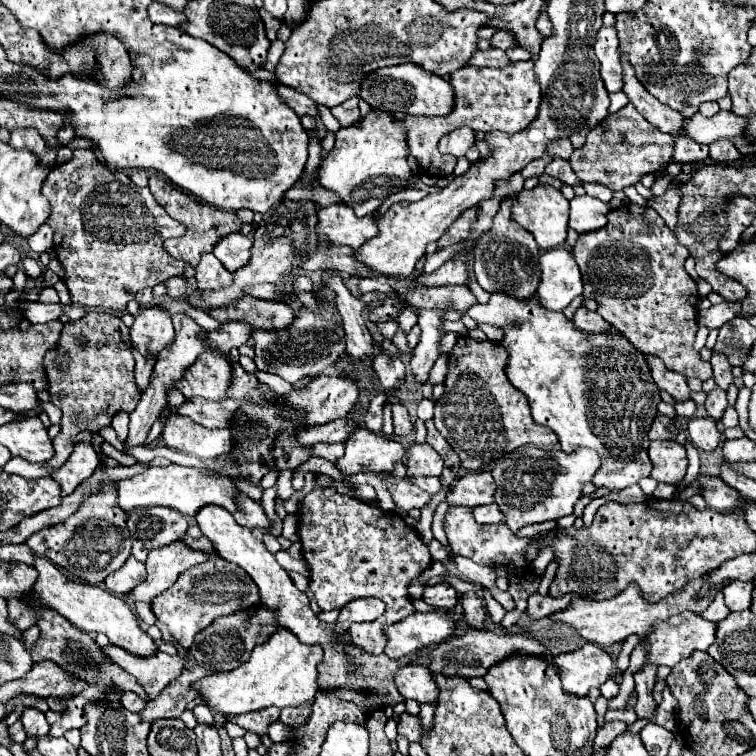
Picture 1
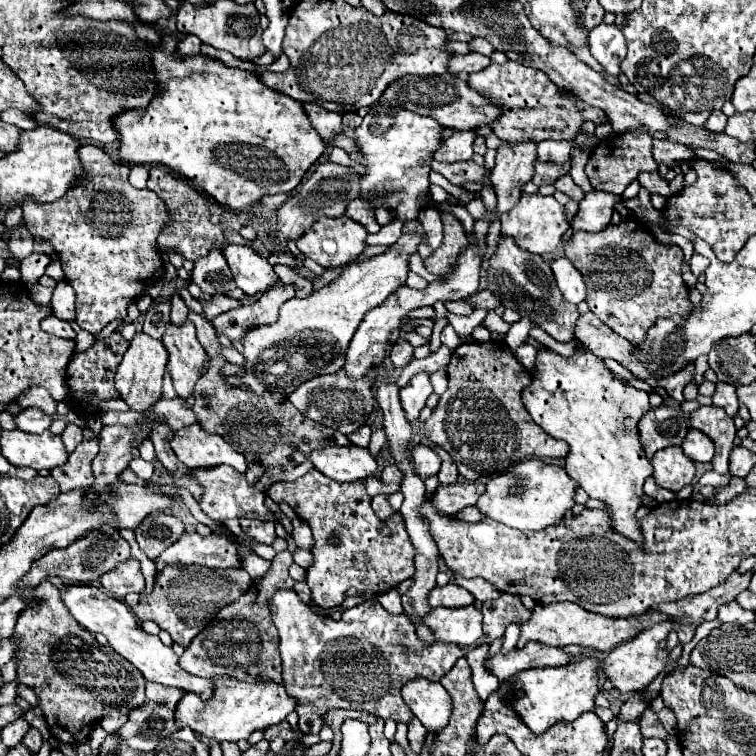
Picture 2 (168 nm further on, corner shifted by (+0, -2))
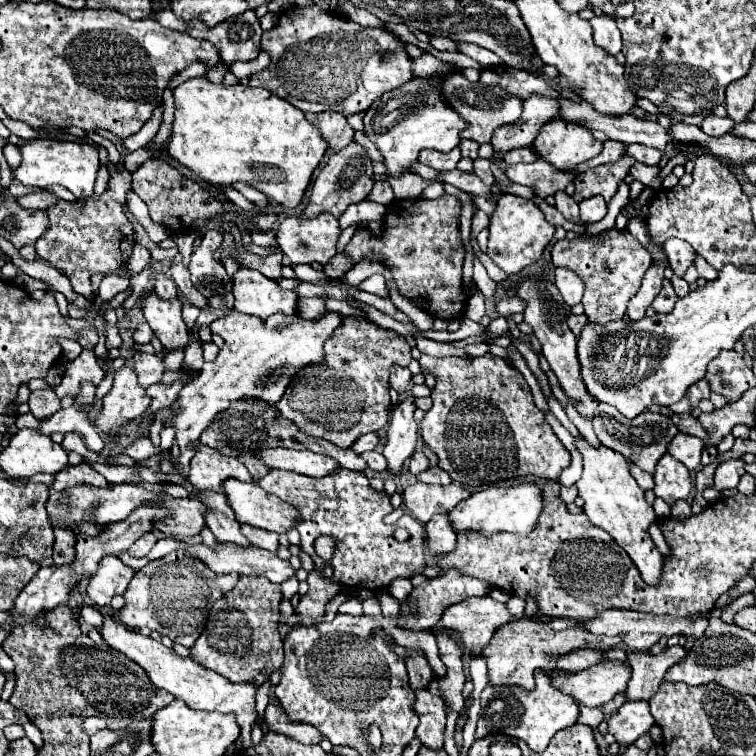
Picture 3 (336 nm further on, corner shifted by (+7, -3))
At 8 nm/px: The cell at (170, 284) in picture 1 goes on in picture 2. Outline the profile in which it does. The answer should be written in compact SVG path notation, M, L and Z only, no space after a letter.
M188 310L188 320L196 326L200 344L210 356L210 368L196 382L194 388L194 412L198 416L198 424L204 426L204 430L208 432L220 434L234 450L240 450L240 454L244 454L248 462L246 480L250 486L266 492L274 482L296 480L312 470L314 466L312 462L308 462L308 454L312 450L330 446L332 442L334 446L350 446L350 440L344 434L320 422L312 422L308 416L300 414L292 406L292 402L288 402L288 398L280 392L266 390L264 394L256 394L246 386L224 386L226 376L222 374L222 366L228 362L222 354L222 344L218 342L212 322L194 310Z

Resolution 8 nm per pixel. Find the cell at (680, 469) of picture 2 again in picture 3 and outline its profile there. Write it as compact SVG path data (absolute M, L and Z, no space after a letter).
M663 455L655 471L655 495L661 497L667 505L675 505L679 499L687 499L691 493L689 469L681 467L671 455Z

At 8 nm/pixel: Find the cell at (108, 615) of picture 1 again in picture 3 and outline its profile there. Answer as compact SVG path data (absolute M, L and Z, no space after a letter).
M103 617L103 627L99 629L105 643L115 649L121 651L123 655L127 655L129 659L133 659L135 663L139 663L149 679L165 689L167 693L175 695L177 699L185 701L191 709L199 709L199 711L219 711L219 713L233 713L237 719L237 725L241 727L241 735L235 742L236 750L247 749L252 743L251 725L257 719L257 711L255 711L255 685L253 683L231 683L229 679L221 677L215 671L209 671L207 667L201 667L199 663L195 663L193 659L185 659L179 657L173 649L165 647L161 641L155 641L151 637L145 637L141 633L135 633L131 629L127 629L125 625L121 625L117 619L113 617Z

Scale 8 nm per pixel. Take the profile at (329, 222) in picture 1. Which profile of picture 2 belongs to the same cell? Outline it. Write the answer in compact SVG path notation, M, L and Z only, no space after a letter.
M348 216L320 218L312 224L312 228L308 228L304 232L304 236L296 242L296 246L306 256L310 256L314 262L318 262L320 266L338 268L338 266L344 266L346 262L350 262L352 258L358 258L366 250L366 236L368 236L368 230L360 222L356 222Z

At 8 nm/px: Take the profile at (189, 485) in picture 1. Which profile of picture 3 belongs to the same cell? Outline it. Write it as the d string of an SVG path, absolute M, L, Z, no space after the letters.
M227 479L223 485L227 501L233 507L239 523L273 533L287 533L289 527L295 527L301 521L297 507L281 501L277 495L263 491L255 483Z

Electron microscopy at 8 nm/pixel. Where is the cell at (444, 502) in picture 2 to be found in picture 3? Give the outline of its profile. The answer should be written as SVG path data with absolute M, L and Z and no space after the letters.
M413 483L403 491L403 505L419 523L427 523L437 513L447 513L455 507L461 499L467 499L471 493L457 483L441 485L427 485L427 483Z

